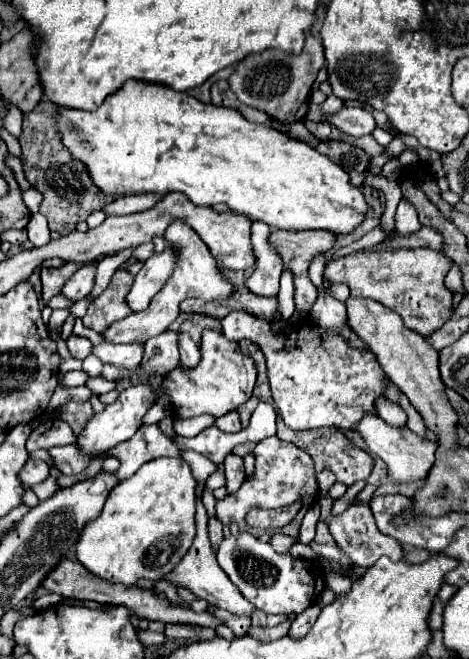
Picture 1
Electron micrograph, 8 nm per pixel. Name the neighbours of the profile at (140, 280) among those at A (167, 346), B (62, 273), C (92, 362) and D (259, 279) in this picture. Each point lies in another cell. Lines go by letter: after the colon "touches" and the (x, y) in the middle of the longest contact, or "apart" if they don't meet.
A: apart
B: apart
C: apart
D: apart

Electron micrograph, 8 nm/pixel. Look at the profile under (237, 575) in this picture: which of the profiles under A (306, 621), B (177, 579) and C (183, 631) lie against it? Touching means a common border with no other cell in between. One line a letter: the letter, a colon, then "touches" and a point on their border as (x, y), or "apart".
A: touches (305, 609)
B: touches (231, 580)
C: apart

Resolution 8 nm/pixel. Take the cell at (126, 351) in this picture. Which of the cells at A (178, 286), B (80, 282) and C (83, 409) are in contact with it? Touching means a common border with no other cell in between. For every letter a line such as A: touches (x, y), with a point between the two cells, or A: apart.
A: touches (124, 343)
B: apart
C: apart

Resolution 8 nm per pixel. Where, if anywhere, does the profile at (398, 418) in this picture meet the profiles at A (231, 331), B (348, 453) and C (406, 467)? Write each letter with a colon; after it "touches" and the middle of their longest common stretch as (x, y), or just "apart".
A: touches (375, 402)
B: apart
C: touches (388, 423)

